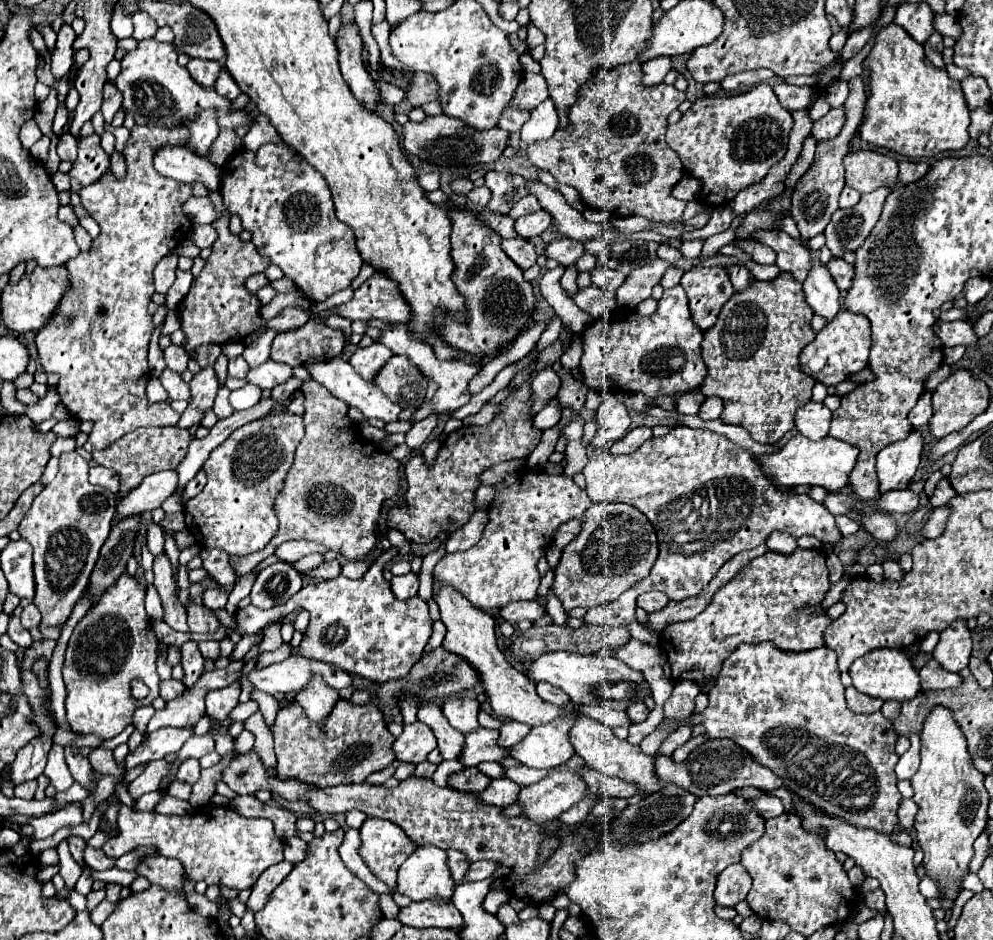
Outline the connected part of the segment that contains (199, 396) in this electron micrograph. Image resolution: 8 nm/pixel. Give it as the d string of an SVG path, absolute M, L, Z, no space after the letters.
M205 368L199 374L195 374L193 380L189 382L189 390L191 390L189 406L181 414L181 420L177 422L177 428L181 430L189 430L191 426L201 424L205 412L213 408L213 400L219 390L213 368Z

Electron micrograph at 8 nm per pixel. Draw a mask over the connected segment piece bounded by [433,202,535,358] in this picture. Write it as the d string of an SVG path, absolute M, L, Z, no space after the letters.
M437 204L443 208L451 220L451 258L455 270L451 274L457 292L465 298L465 322L459 322L457 312L435 310L433 330L437 336L451 344L457 350L469 354L485 354L487 358L495 358L511 344L515 338L529 326L535 314L535 294L529 280L523 278L523 270L511 262L511 258L501 248L501 236L487 226L483 216L459 204Z

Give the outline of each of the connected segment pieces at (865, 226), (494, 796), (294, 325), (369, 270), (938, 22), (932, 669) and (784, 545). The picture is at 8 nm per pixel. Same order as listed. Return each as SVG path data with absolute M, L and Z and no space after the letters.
M881 186L871 194L863 194L857 206L847 210L839 208L837 212L833 212L825 228L827 248L833 256L843 256L845 250L855 250L857 246L861 246L863 238L867 238L867 234L879 220L883 202L889 192L891 190L887 186Z
M497 778L479 796L483 796L483 802L493 804L493 806L509 806L517 802L519 792L521 792L521 784L509 778Z
M285 308L275 318L269 320L267 328L275 330L275 332L291 332L291 330L301 328L307 320L309 320L309 316L305 314L303 308Z
M363 262L358 276L353 279L351 286L353 290L357 290L361 284L374 274L375 270L366 262Z
M935 14L935 30L943 36L951 36L953 40L959 40L961 38L961 26L959 26L959 20L957 16L937 16Z
M931 658L927 664L919 670L921 676L921 690L937 690L937 688L957 688L961 686L963 678L959 674L951 674L943 668L939 668L937 660Z
M775 530L775 532L765 540L765 544L769 546L769 550L781 552L781 554L791 554L791 552L797 548L797 540L791 538L791 536L785 534L785 532L779 532L779 530Z

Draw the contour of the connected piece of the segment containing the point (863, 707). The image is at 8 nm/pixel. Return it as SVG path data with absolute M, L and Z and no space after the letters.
M853 686L847 688L845 698L847 698L847 706L849 706L849 710L853 710L853 712L861 712L861 714L871 714L871 712L875 714L875 712L879 712L881 706L883 706L883 700L879 700L879 698L871 698L871 696L867 696L867 694L861 694L861 692L855 690Z

